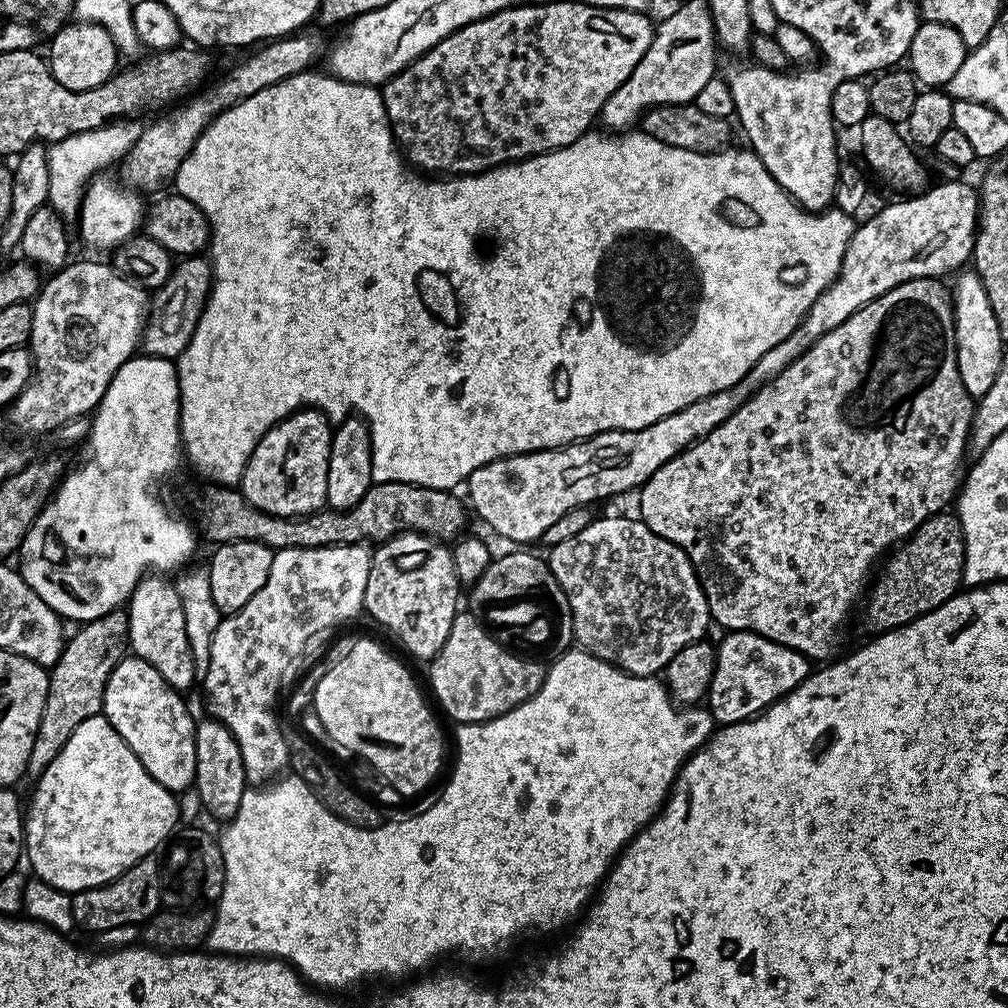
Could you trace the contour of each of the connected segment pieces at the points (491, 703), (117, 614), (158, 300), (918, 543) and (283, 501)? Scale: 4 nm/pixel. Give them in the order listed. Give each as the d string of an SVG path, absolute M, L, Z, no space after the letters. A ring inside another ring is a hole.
M457 611L450 634L438 655L430 661L432 692L457 725L493 720L526 702L542 686L545 665L539 659L509 652L471 611Z
M117 610L102 618L87 621L76 633L71 633L65 643L64 653L58 662L48 672L48 697L42 710L40 725L34 738L34 746L30 750L27 775L38 778L62 754L62 746L70 742L70 734L86 722L86 718L101 715L104 710L104 695L106 682L118 666L118 662L129 655L128 643L128 614L127 611Z
M197 254L181 259L173 267L167 282L151 293L142 337L143 355L175 361L176 357L182 354L182 350L186 350L194 334L211 288L212 266L203 255Z
M951 511L939 512L922 522L917 532L903 541L892 555L883 561L884 569L882 564L880 577L878 572L870 588L872 601L868 608L877 633L901 628L956 595L964 579L964 535L960 520Z
M301 408L282 422L278 422L254 446L254 454L244 467L238 490L258 510L275 516L308 516L319 512L328 503L326 498L326 470L330 462L330 442L334 428L327 416L317 408Z

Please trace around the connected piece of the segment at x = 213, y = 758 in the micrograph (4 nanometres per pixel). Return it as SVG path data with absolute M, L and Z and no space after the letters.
M211 718L201 719L196 725L196 782L201 794L203 811L208 812L217 822L231 820L240 808L242 794L246 791L248 775L244 769L242 750L234 734L222 722Z

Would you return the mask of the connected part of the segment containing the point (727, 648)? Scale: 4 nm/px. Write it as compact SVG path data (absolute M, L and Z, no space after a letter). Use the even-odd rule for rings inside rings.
M729 631L725 636L728 637L719 641L716 649L714 678L706 697L706 707L717 725L751 720L775 700L790 694L810 675L810 661L798 650L783 648L778 642L756 632Z

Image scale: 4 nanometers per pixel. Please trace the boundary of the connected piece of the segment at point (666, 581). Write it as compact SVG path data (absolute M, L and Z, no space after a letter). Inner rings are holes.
M604 516L601 520L600 517L593 519L592 524L586 526L586 530L574 534L574 538L566 538L566 542L551 545L549 552L552 553L547 553L546 556L548 568L554 574L558 586L562 586L562 590L566 594L572 615L572 635L575 643L583 651L594 654L598 658L610 662L616 668L621 668L622 671L635 676L656 676L663 673L665 666L670 662L670 658L674 658L674 654L678 654L678 650L682 650L682 646L690 646L695 640L705 639L706 633L704 631L707 630L708 624L710 625L710 617L706 594L702 590L700 579L696 577L695 566L681 548L674 546L674 542L666 542L666 538L654 534L654 530L646 527L643 520L639 518L631 520L628 516Z

